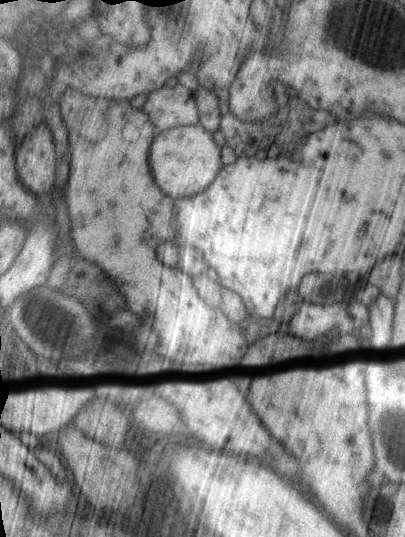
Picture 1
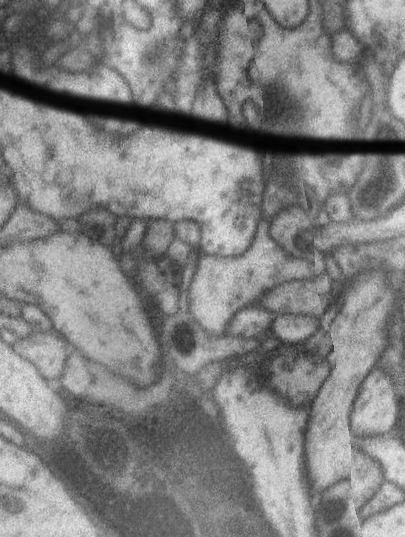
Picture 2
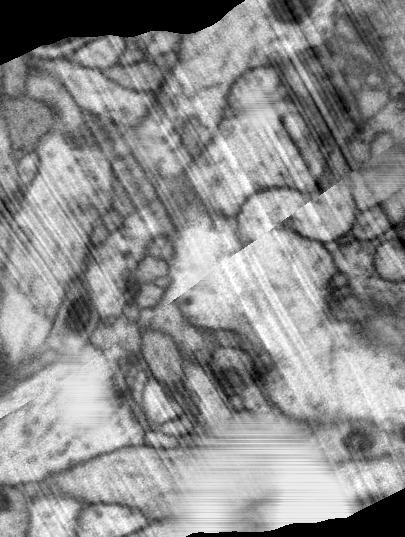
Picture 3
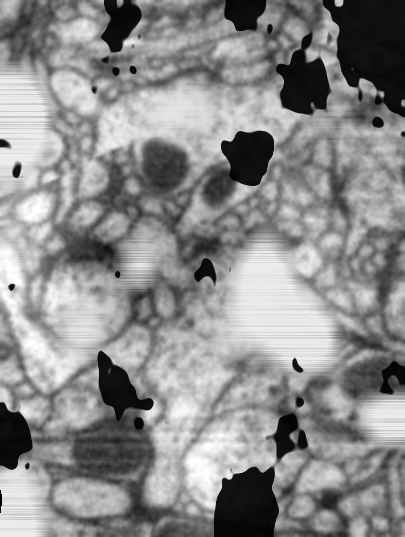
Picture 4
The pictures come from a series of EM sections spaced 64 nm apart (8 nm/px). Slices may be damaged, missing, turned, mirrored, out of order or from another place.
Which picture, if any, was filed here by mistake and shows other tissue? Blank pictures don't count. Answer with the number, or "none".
4

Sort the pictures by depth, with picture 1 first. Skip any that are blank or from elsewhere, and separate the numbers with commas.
1, 3, 2

